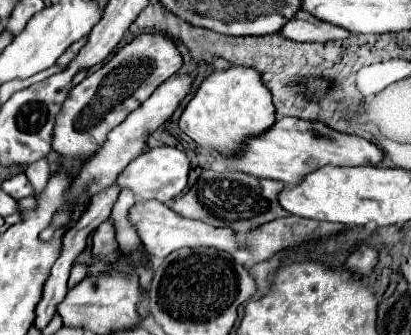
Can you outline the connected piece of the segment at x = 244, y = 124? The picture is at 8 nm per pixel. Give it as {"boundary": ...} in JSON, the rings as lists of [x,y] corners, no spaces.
{"boundary":[[[230,65],[224,71],[214,71],[202,81],[180,117],[180,129],[210,153],[228,155],[242,147],[242,139],[264,133],[274,121],[272,95],[264,87],[260,73],[250,67]]]}

